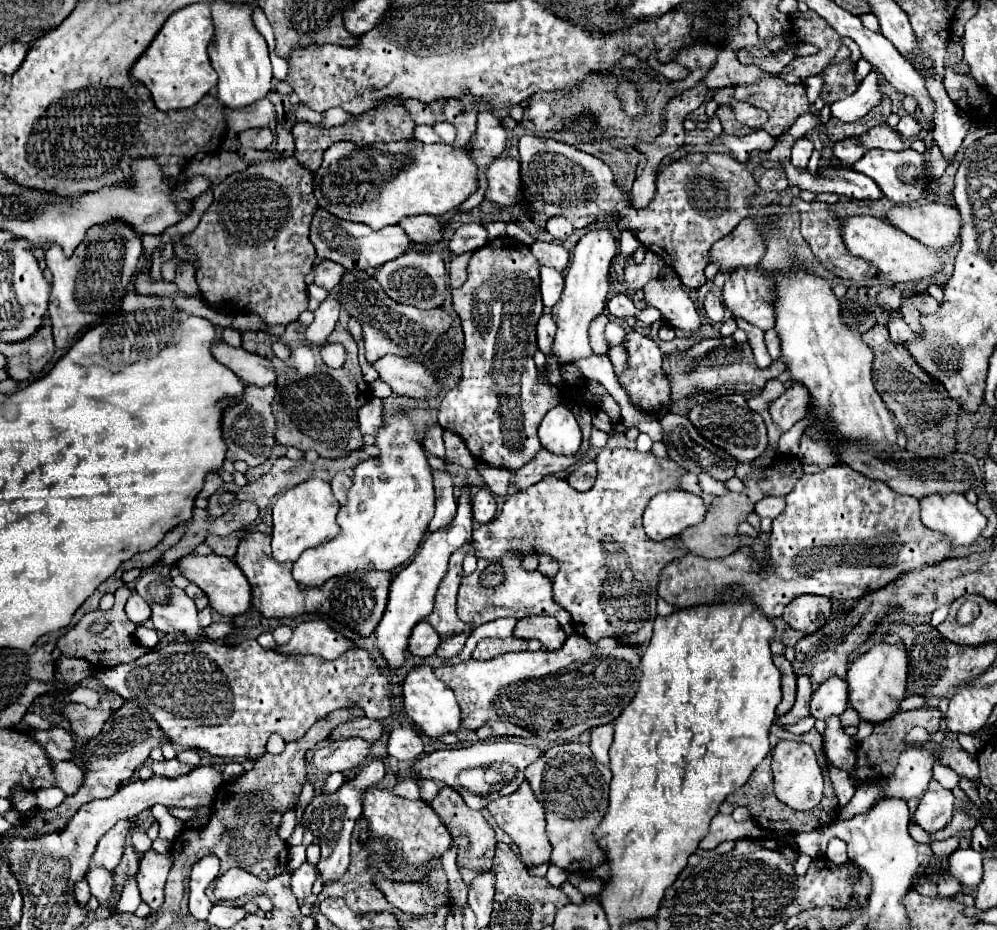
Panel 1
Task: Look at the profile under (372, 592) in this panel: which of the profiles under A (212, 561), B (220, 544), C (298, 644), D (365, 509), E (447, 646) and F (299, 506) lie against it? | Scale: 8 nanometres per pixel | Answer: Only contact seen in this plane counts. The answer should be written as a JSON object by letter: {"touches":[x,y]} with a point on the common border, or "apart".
{"A":{"touches":[247,579]},"B":{"touches":[236,549]},"C":{"touches":[335,630]},"D":{"touches":[333,576]},"E":"apart","F":{"touches":[273,556]}}

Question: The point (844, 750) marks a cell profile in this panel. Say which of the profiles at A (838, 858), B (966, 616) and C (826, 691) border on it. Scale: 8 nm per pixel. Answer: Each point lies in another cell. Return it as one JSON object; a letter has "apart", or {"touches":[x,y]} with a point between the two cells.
{"A":"apart","B":"apart","C":{"touches":[832,715]}}

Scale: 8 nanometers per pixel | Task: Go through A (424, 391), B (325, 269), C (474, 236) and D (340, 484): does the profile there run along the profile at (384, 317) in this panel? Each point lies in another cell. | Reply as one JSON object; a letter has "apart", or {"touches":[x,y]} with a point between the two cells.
{"A":{"touches":[396,355]},"B":{"touches":[339,281]},"C":"apart","D":"apart"}

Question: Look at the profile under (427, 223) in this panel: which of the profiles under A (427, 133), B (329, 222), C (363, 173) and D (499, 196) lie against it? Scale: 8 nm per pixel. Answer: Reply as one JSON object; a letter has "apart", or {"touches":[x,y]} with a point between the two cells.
{"A":"apart","B":{"touches":[406,234]},"C":{"touches":[419,214]},"D":"apart"}

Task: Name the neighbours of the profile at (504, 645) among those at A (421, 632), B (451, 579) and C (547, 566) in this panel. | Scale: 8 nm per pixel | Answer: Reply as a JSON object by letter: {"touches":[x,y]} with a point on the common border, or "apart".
{"A":"apart","B":"apart","C":"apart"}

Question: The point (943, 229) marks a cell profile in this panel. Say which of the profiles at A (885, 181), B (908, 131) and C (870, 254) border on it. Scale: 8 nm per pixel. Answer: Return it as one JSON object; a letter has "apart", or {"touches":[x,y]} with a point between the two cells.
{"A":{"touches":[906,203]},"B":"apart","C":{"touches":[911,236]}}

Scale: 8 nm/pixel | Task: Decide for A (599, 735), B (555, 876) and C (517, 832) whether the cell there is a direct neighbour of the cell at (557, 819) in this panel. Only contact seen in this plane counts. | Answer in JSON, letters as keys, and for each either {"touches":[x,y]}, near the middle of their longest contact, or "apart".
{"A":{"touches":[595,757]},"B":{"touches":[561,869]},"C":{"touches":[544,817]}}

